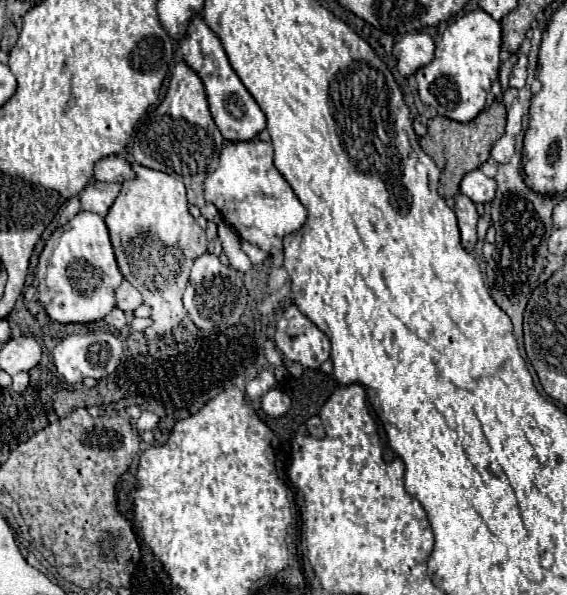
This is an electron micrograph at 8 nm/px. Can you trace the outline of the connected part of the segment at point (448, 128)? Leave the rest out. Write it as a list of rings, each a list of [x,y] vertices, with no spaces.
[[[500,101],[486,107],[470,123],[458,123],[448,117],[440,117],[440,115],[428,121],[428,133],[424,137],[420,137],[420,147],[442,169],[440,187],[438,187],[438,193],[442,197],[454,197],[460,191],[462,177],[468,171],[482,167],[482,163],[490,157],[490,149],[494,147],[494,143],[504,135],[504,125],[506,125],[506,109]]]

